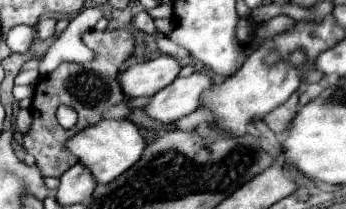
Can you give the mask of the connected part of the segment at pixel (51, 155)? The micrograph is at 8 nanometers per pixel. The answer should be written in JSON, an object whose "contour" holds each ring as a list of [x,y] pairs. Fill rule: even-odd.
{"contour":[[[117,28],[117,30],[107,30],[105,34],[103,32],[97,32],[97,30],[91,30],[85,34],[85,44],[95,52],[95,58],[91,62],[87,62],[87,74],[83,74],[83,66],[79,64],[61,64],[55,72],[49,73],[49,88],[43,88],[43,96],[33,96],[33,102],[31,102],[31,116],[33,116],[33,122],[31,122],[31,130],[25,134],[25,140],[23,140],[23,146],[29,154],[35,156],[37,160],[37,166],[41,168],[41,174],[47,178],[47,176],[55,176],[55,178],[61,178],[73,164],[77,164],[77,156],[73,156],[71,152],[65,150],[65,142],[69,138],[73,138],[73,134],[85,130],[87,126],[93,126],[97,124],[99,120],[103,118],[113,118],[113,120],[123,120],[129,116],[129,108],[127,108],[127,102],[125,102],[125,94],[121,92],[121,86],[119,86],[119,80],[117,74],[123,66],[123,62],[133,54],[133,48],[135,48],[135,36],[127,30],[127,28]],[[61,104],[73,108],[79,116],[77,124],[71,128],[71,130],[65,130],[61,124],[57,121],[56,111]]]}

